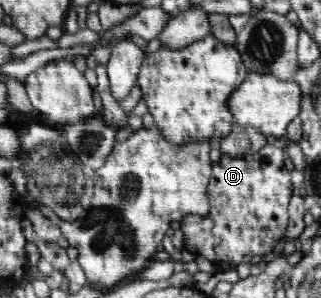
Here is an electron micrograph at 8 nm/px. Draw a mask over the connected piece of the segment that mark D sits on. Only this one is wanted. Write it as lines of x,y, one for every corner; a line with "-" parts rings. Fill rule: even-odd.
269,142
257,153
232,156
221,155
218,162
212,162
211,177
207,185
207,199
210,212
205,216
187,215
180,221
180,229
184,233
185,248
195,255
203,255
213,264
222,265
222,270
237,264
248,264
257,255
267,255
273,252
277,242
286,235
289,221
288,203
292,196
291,174
285,168
283,148

